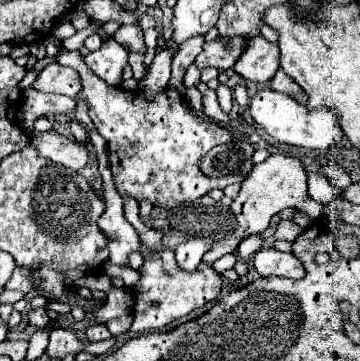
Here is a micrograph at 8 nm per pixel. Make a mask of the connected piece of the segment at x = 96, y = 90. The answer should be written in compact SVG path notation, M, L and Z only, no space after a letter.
M62 42L58 44L56 62L74 68L82 78L80 96L88 100L88 114L98 132L108 142L110 170L116 190L122 198L134 198L136 202L148 200L152 206L158 208L176 208L182 202L202 198L212 188L226 188L228 184L238 180L236 176L202 176L202 172L198 170L202 156L214 146L230 142L232 134L222 126L214 126L196 118L188 102L176 90L166 88L152 104L144 104L136 92L124 92L122 88L110 86L102 78L94 76L94 72L86 68L82 56L76 50L66 50Z

